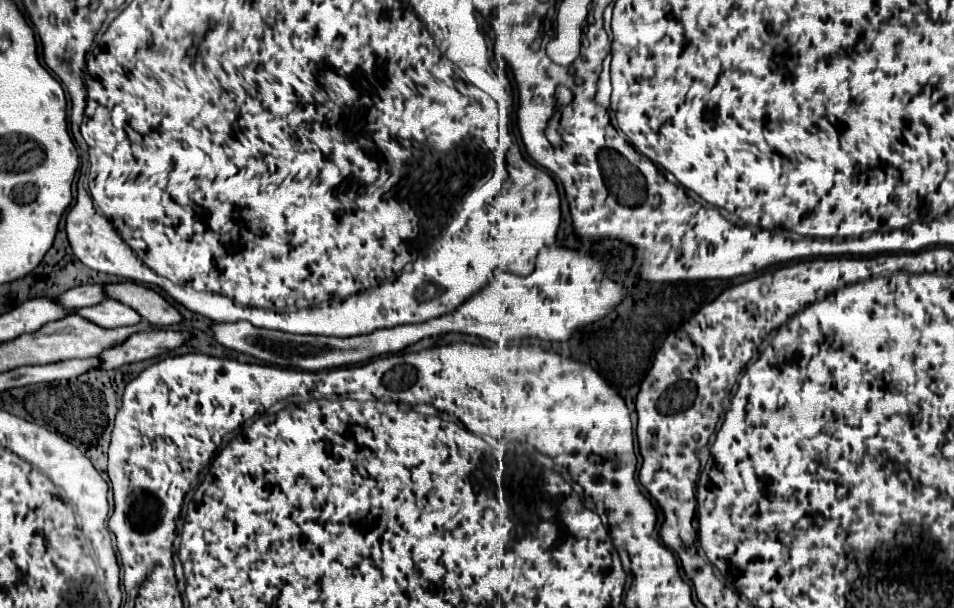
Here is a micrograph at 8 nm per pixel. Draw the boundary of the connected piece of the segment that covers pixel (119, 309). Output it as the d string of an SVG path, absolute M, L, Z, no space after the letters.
M104 300L104 304L88 306L78 312L78 316L84 316L86 320L92 320L94 324L100 324L104 328L118 328L118 326L132 326L142 322L140 314L136 314L134 308L120 304L118 300Z

